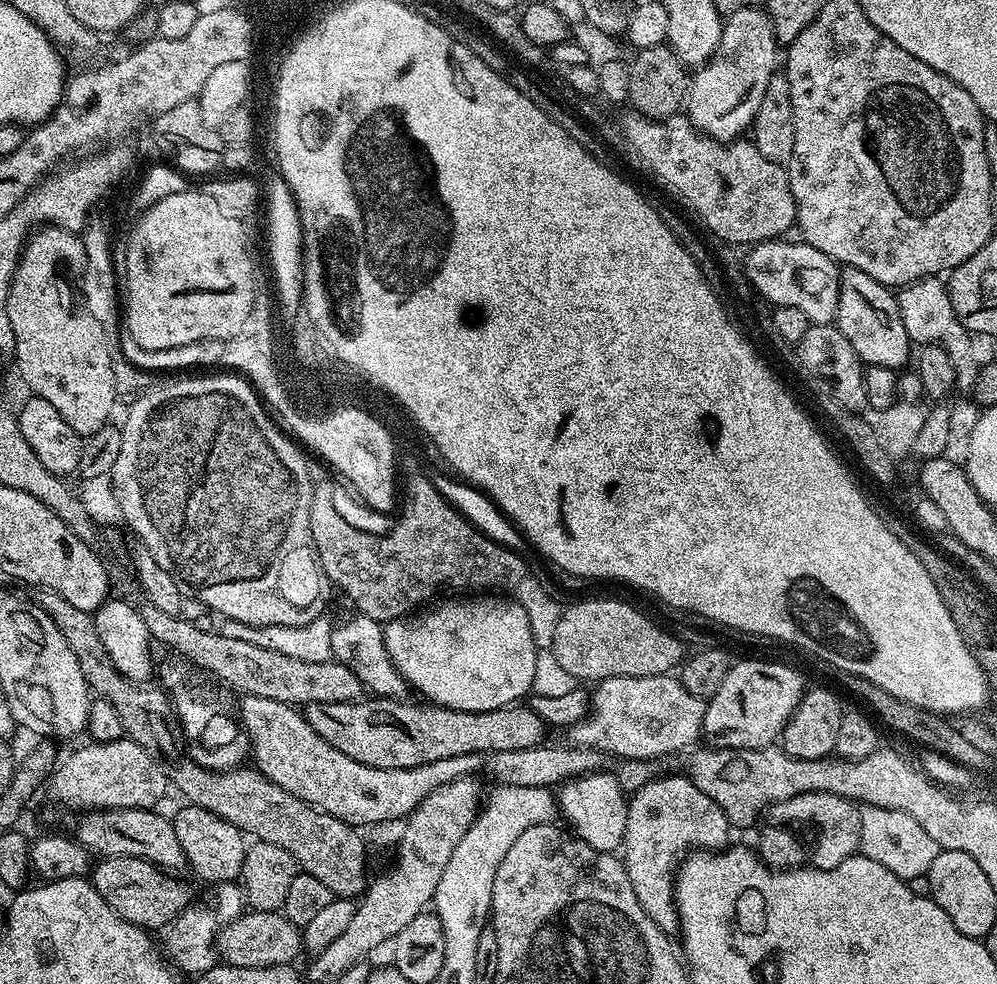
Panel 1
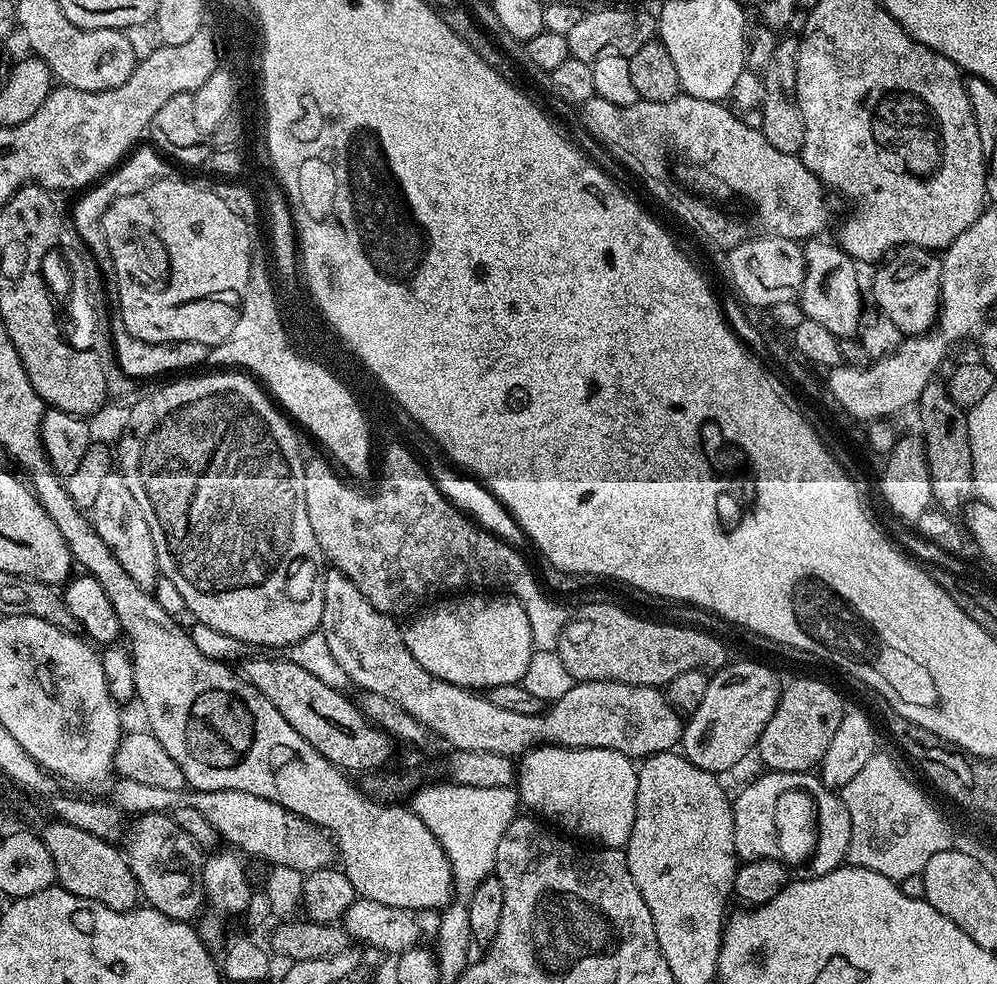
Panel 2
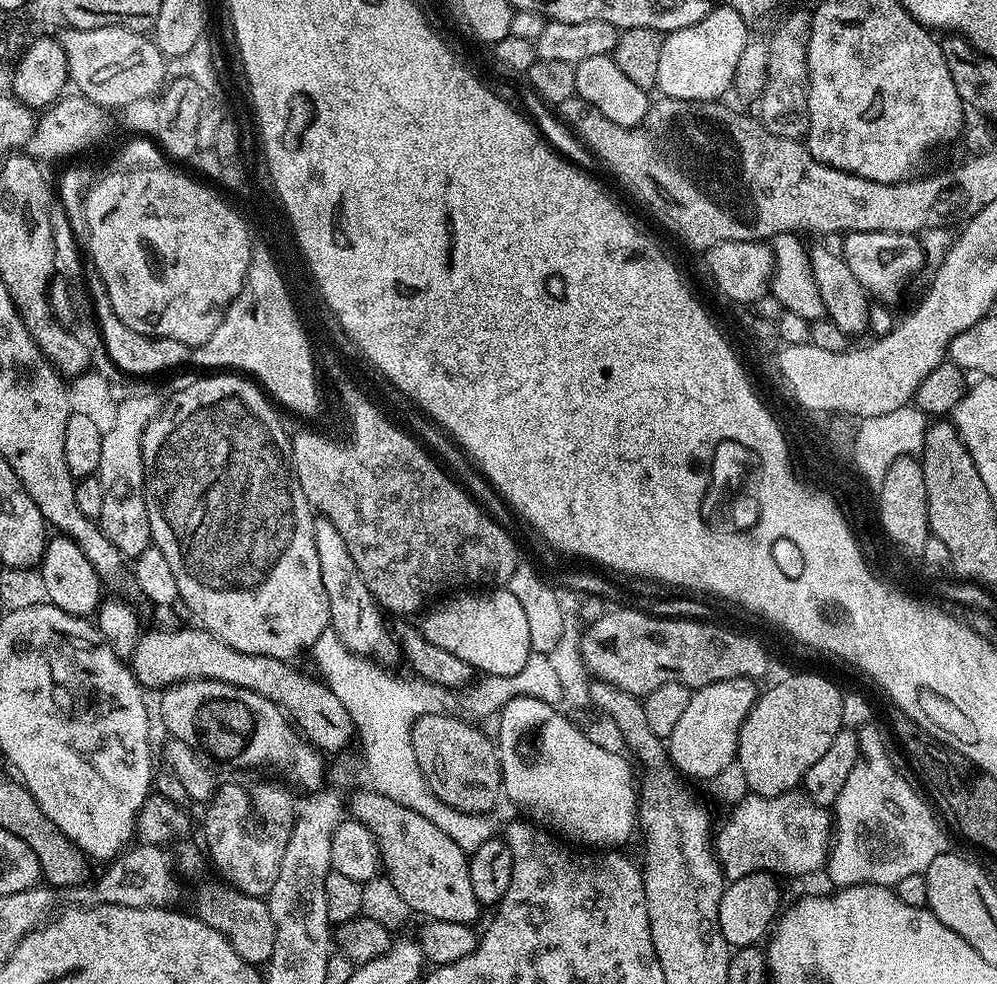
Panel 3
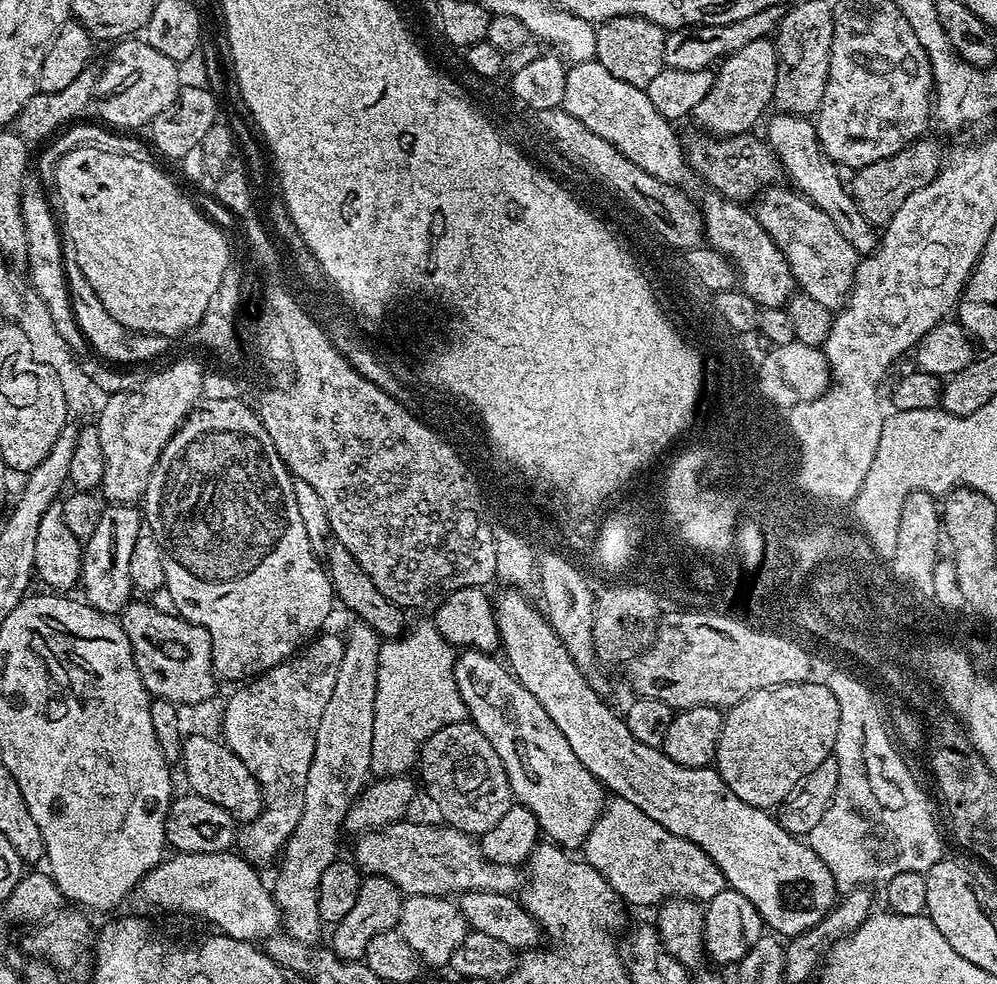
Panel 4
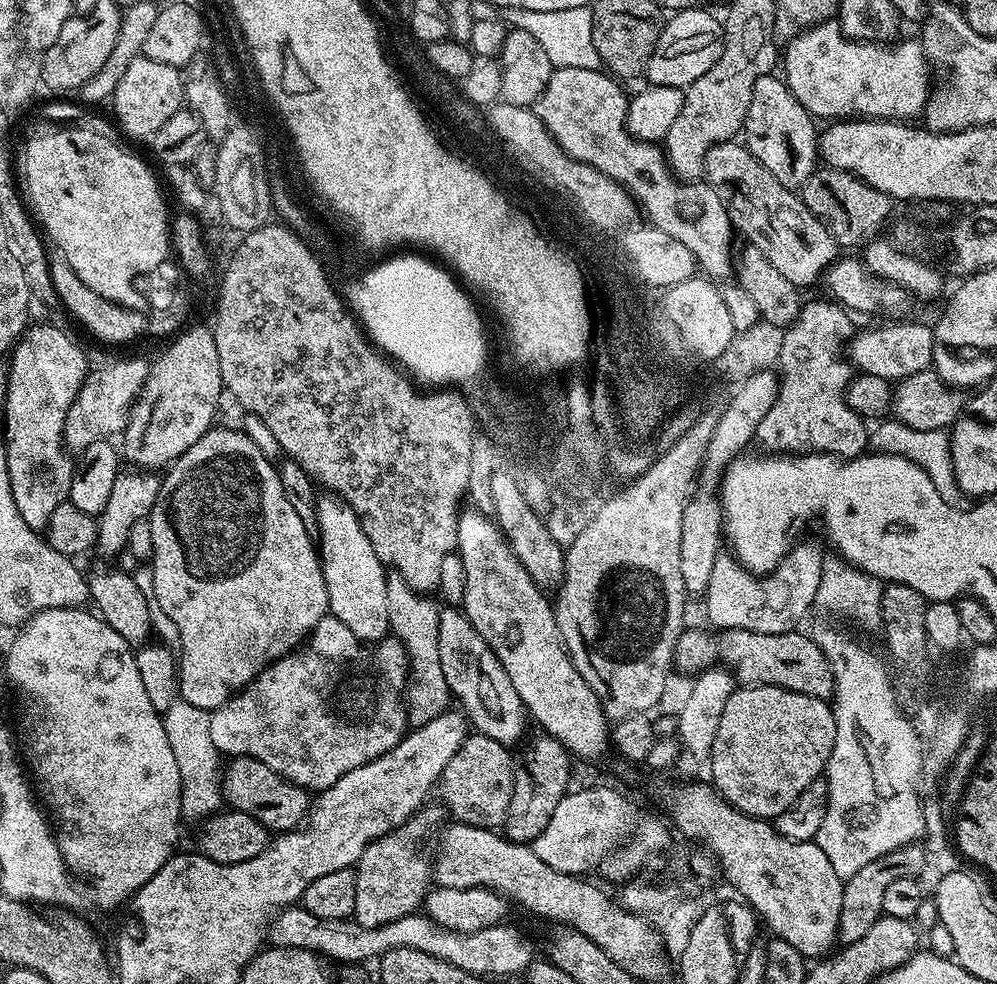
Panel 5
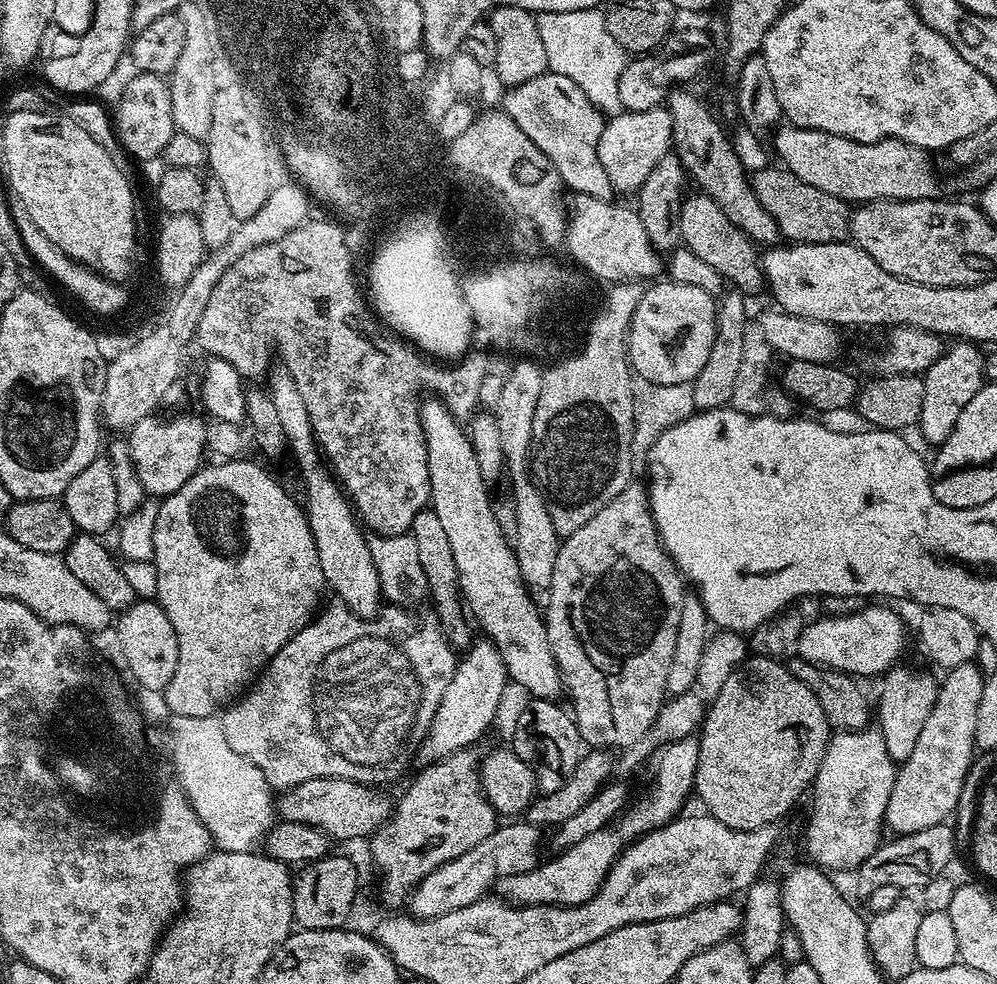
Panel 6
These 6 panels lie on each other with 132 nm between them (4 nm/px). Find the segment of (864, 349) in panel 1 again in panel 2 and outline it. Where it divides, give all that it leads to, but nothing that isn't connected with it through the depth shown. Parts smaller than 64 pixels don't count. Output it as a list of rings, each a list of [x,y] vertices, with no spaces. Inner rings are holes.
[[[825,238],[803,241],[804,281],[798,293],[798,303],[805,320],[819,322],[837,338],[852,338],[859,333],[860,318],[866,305],[860,301],[860,280],[856,277],[857,261],[845,254],[839,243]]]

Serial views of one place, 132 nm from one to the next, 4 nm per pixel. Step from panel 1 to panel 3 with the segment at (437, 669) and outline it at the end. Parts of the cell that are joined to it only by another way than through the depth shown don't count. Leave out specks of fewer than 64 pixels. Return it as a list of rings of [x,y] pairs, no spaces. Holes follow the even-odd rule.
[[[507,587],[464,590],[441,599],[432,607],[423,613],[424,621],[419,621],[420,633],[434,642],[434,646],[442,646],[442,650],[450,650],[450,654],[462,658],[462,662],[470,662],[477,673],[509,676],[518,674],[518,670],[526,666],[526,658],[533,653],[529,625],[521,602],[508,592]]]

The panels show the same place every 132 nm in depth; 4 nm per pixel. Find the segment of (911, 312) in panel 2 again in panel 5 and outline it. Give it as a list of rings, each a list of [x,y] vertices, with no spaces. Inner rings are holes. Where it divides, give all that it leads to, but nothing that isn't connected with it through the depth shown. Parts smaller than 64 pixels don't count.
[[[768,73],[758,78],[754,84],[754,91],[751,95],[750,107],[744,119],[742,129],[742,140],[746,148],[754,154],[754,158],[769,170],[774,178],[778,179],[787,188],[796,190],[803,187],[803,184],[816,171],[819,159],[819,133],[818,128],[815,128],[815,119],[802,106],[794,94],[784,83],[781,77]]]

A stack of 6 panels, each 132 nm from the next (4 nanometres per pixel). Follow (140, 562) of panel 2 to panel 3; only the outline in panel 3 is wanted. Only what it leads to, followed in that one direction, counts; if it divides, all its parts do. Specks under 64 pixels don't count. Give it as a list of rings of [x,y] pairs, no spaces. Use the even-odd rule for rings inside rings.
[[[152,394],[123,398],[117,403],[110,426],[103,429],[99,470],[95,474],[100,484],[101,509],[97,521],[101,532],[126,558],[134,558],[151,545],[149,514],[144,498],[144,463],[141,460],[141,434],[156,416],[160,400]]]

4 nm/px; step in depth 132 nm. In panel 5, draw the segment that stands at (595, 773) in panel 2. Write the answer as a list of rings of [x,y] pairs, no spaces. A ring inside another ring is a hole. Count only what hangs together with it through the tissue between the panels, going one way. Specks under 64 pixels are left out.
[[[440,608],[438,656],[449,693],[460,700],[461,709],[471,727],[482,736],[492,737],[505,746],[518,741],[528,723],[527,708],[514,689],[501,660],[478,634],[461,609]]]

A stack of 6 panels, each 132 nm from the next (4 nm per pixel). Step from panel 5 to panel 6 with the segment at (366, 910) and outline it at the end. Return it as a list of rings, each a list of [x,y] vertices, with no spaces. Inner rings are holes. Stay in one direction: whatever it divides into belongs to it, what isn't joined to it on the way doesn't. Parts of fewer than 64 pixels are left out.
[[[463,748],[460,752],[454,752],[449,756],[443,756],[432,764],[425,764],[419,770],[420,773],[412,780],[412,785],[401,794],[400,800],[395,801],[391,816],[377,832],[372,833],[367,841],[368,848],[372,851],[372,860],[376,863],[376,872],[380,875],[380,896],[389,904],[389,909],[396,908],[405,903],[412,895],[413,888],[417,888],[438,866],[466,854],[482,838],[490,838],[492,831],[498,827],[498,813],[492,809],[490,802],[484,796],[480,785],[480,769],[478,756],[473,749]]]

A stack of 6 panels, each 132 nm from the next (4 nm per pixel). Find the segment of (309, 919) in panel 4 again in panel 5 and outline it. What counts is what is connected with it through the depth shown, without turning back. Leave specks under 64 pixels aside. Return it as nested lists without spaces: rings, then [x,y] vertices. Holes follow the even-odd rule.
[[[324,494],[317,499],[316,509],[320,531],[318,551],[324,566],[330,615],[338,618],[338,622],[362,642],[384,639],[390,632],[386,610],[388,572],[384,563],[374,554],[374,546],[370,546],[370,538],[366,538],[360,519],[346,501],[335,494]]]

